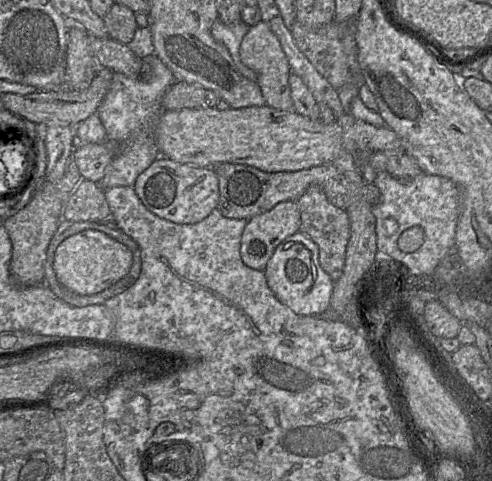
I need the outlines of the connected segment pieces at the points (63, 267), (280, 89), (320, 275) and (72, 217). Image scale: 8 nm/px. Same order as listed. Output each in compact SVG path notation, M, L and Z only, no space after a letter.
M86 230L65 239L56 249L53 268L59 282L79 295L98 294L127 275L133 252L106 234Z
M261 20L250 26L243 37L239 53L243 64L256 73L256 82L261 89L266 105L278 110L294 111L289 86L291 69L277 36L267 23Z
M299 231L285 238L263 272L274 295L296 314L320 315L330 308L334 281L320 265L318 246L304 233Z
M74 153L59 181L45 181L22 210L4 219L2 225L6 228L12 244L10 274L13 282L20 287L44 284L47 248L62 219L74 222L111 220L105 190L97 183L82 179Z

